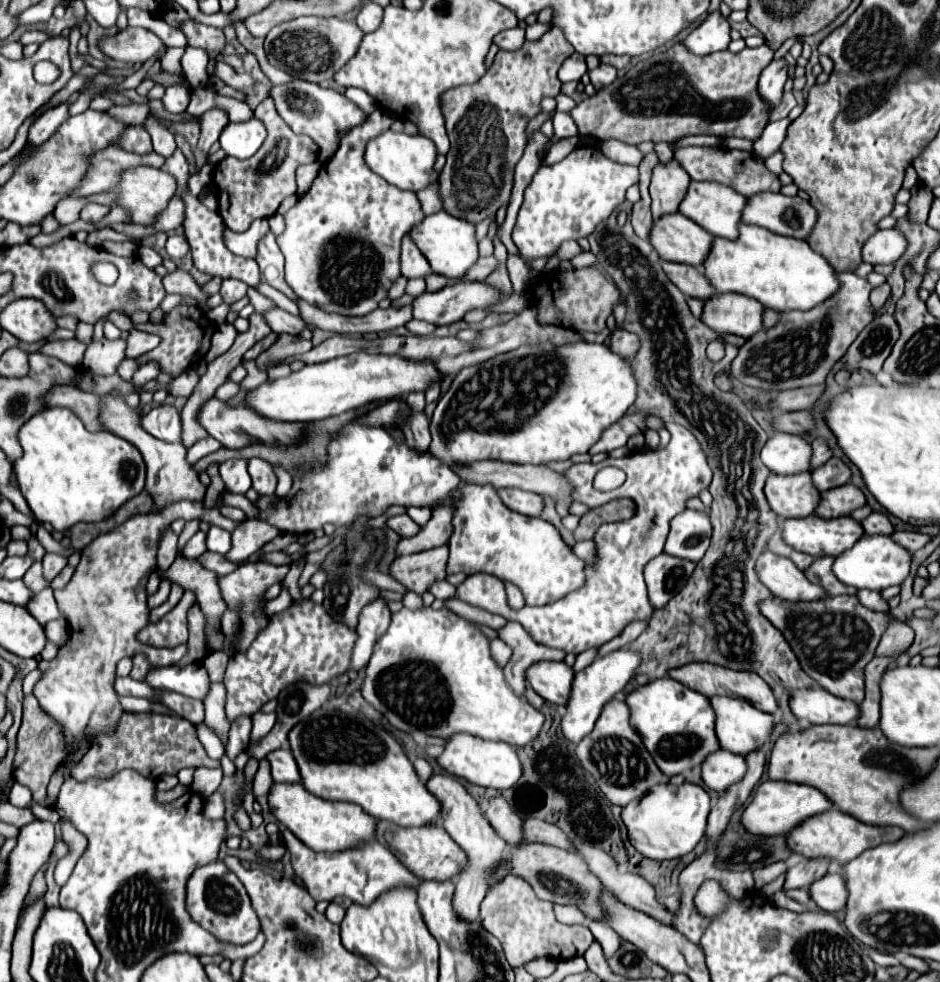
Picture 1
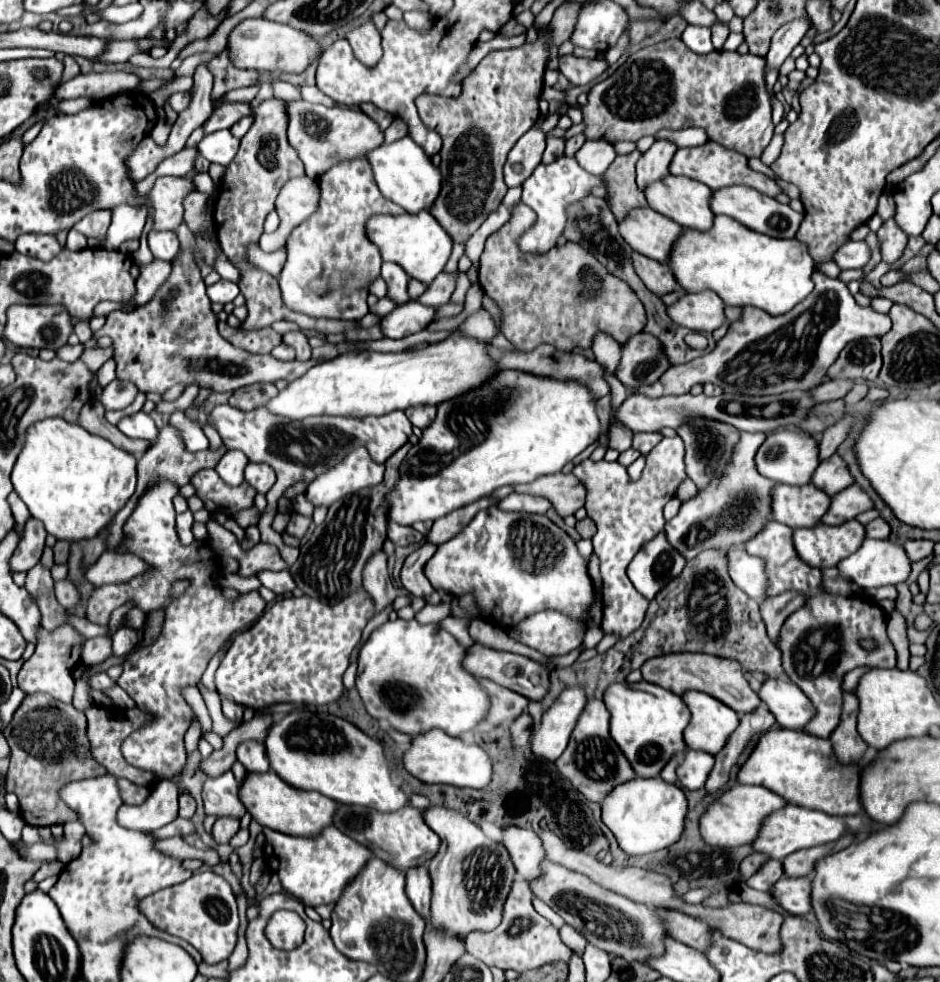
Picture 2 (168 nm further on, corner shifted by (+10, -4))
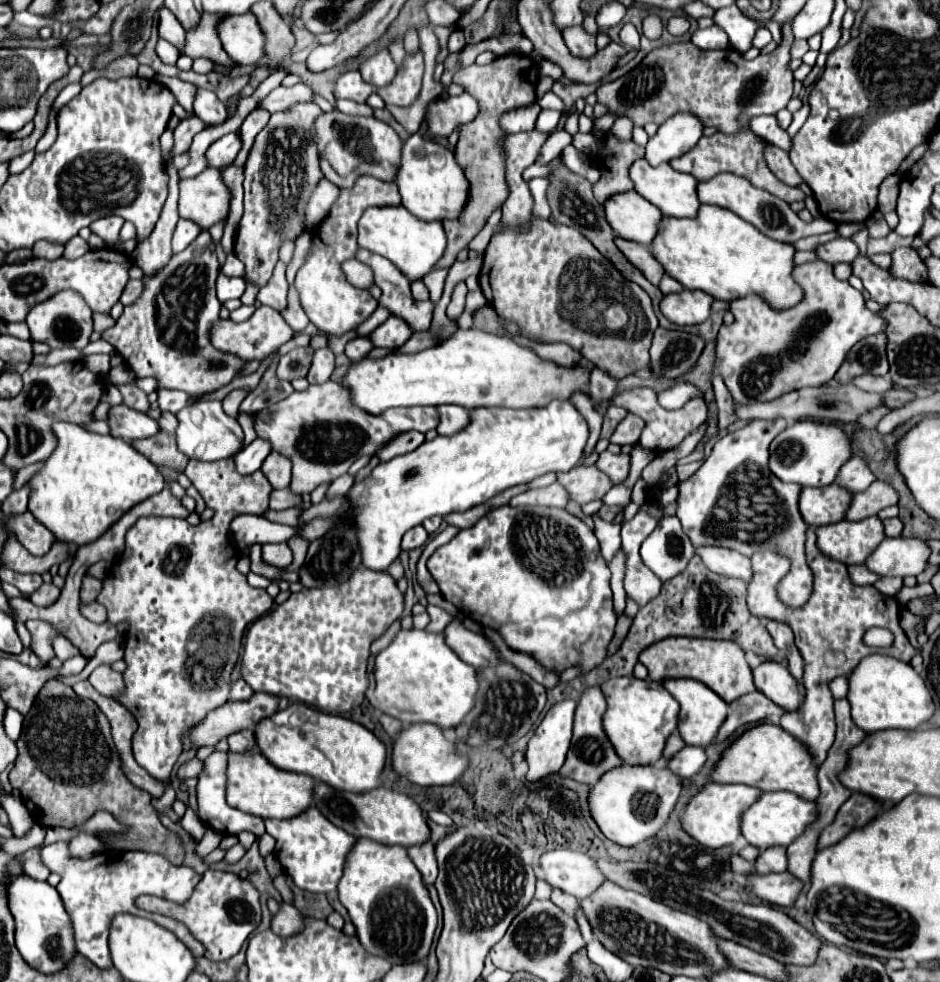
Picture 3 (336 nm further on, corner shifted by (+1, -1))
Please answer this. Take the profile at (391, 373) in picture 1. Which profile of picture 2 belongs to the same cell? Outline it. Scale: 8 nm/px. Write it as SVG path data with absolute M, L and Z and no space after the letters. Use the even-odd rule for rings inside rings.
M446 338L410 352L360 352L340 354L310 368L304 376L288 382L278 396L270 398L266 410L290 420L308 416L382 416L418 404L440 404L470 384L478 384L496 364L486 360L486 344L466 338Z

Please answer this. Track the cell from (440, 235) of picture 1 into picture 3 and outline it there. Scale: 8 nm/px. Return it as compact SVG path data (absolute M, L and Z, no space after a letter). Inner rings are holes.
M387 205L387 207L367 207L363 217L359 219L359 237L357 243L361 249L367 249L375 255L389 259L405 277L411 281L425 277L439 257L445 251L447 237L443 233L443 225L439 221L421 221L411 215L403 205Z

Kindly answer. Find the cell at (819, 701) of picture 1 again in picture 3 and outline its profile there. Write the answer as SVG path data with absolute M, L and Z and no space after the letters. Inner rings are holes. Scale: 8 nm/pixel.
M763 661L753 669L753 681L757 691L775 701L785 711L795 711L803 701L803 685L797 683L785 665L777 661Z

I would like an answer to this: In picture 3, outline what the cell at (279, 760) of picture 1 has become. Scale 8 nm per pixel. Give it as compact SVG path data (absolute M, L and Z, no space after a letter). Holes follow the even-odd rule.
M243 729L243 731L237 731L237 733L231 733L227 737L227 743L229 743L229 749L231 751L237 751L237 753L243 753L247 749L255 749L255 735L253 735L253 729Z

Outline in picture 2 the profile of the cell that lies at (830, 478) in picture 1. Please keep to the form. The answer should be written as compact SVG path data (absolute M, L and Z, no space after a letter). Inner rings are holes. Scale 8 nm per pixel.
M838 454L830 456L828 460L822 460L812 474L812 484L816 488L822 488L828 496L838 494L840 490L848 488L852 482L854 480L852 480L848 468Z

